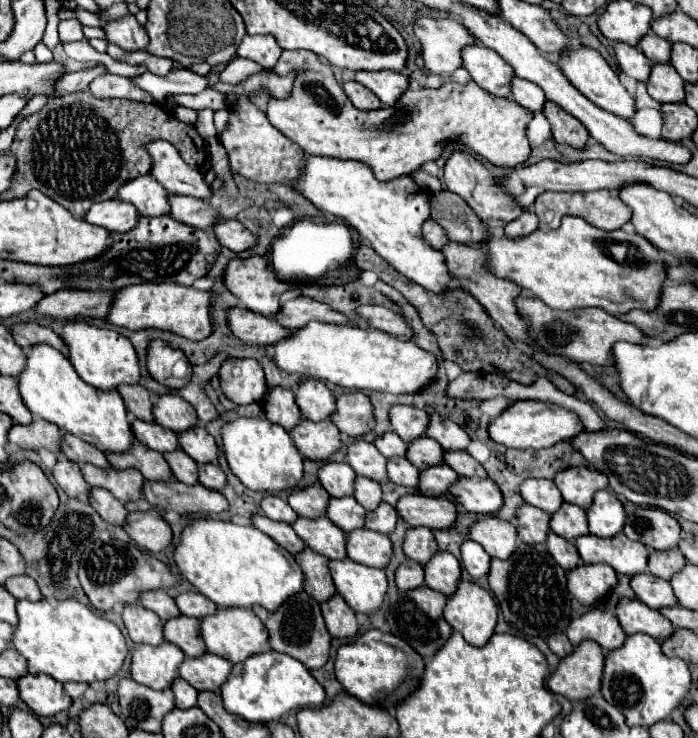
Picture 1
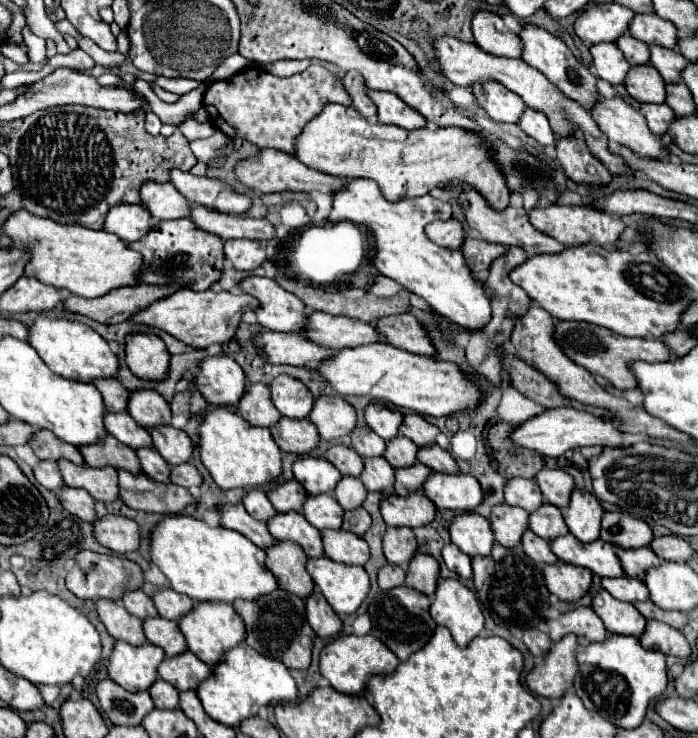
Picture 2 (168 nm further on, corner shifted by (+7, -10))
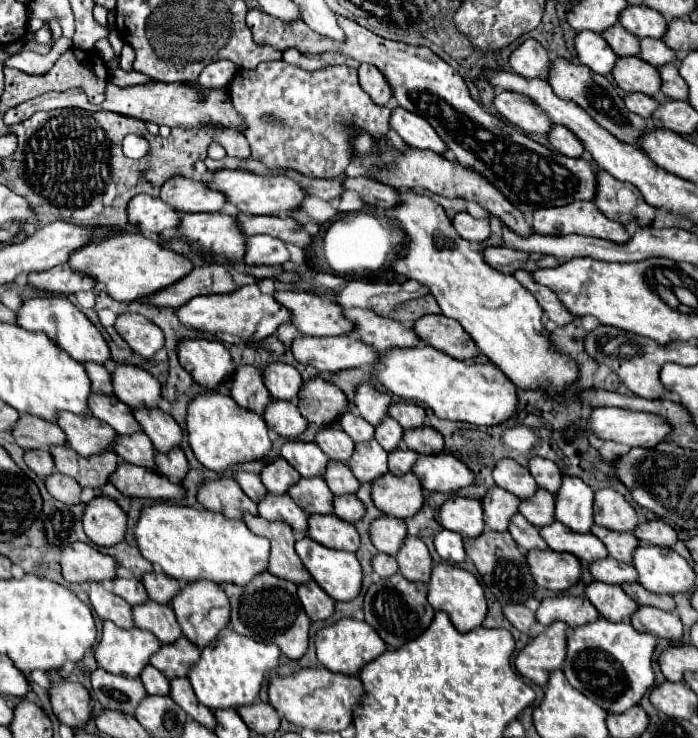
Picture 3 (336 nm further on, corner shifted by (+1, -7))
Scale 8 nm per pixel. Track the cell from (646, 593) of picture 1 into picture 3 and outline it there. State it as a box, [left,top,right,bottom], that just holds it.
[591,557,637,585]

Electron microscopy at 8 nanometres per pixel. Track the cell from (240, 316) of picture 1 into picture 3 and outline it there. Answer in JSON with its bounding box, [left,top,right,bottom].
[291,337,377,371]

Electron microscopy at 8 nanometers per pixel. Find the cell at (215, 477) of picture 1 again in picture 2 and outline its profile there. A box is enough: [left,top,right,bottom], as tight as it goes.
[171,462,201,488]

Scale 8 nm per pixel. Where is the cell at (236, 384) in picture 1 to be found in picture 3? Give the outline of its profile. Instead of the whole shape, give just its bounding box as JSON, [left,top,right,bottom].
[179,341,235,389]

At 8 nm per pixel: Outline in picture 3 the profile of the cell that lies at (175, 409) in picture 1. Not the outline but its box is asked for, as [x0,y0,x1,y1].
[113,365,163,409]

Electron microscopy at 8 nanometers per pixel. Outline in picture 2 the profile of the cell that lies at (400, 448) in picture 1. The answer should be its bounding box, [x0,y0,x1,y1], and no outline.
[349,428,385,458]

